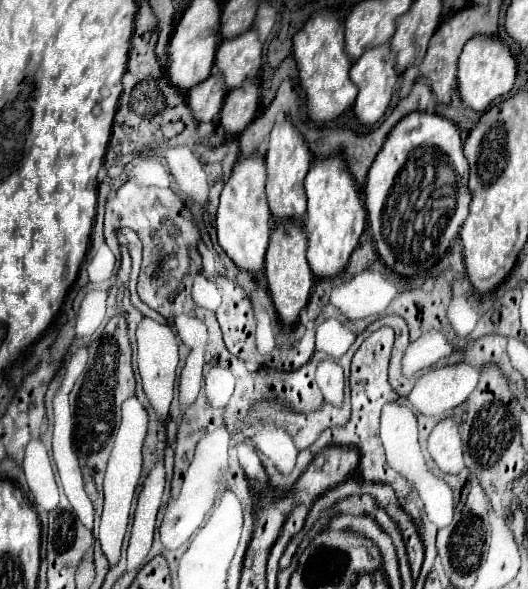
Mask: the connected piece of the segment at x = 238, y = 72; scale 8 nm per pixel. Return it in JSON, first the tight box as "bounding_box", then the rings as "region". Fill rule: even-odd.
{"bounding_box":[216,30,262,90],"region":[[[254,30],[244,32],[240,38],[224,40],[216,52],[216,68],[224,74],[226,90],[240,88],[244,80],[258,78],[262,64],[262,44]]]}

